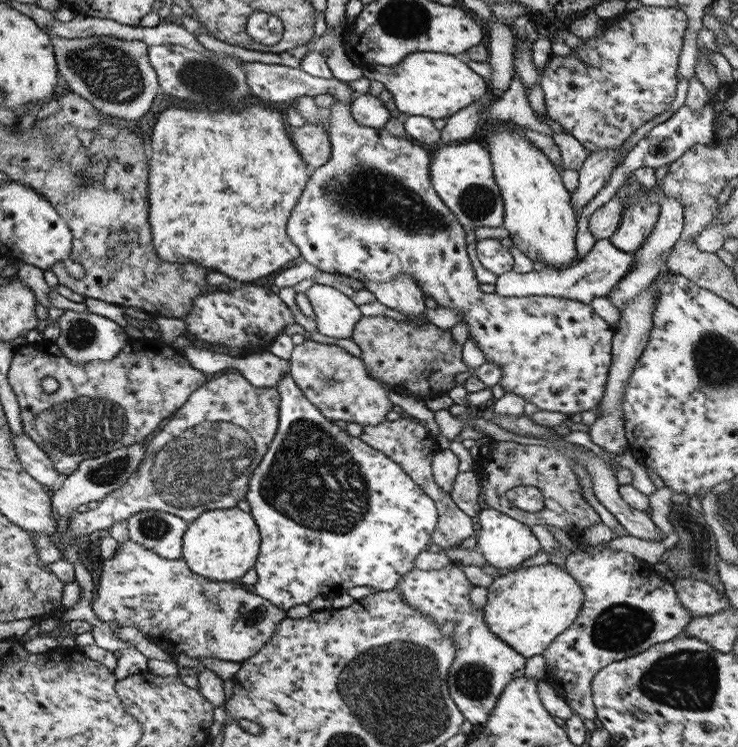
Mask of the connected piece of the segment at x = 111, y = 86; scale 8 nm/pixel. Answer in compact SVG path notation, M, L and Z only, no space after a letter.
M51 36L49 41L59 74L67 88L90 102L93 108L110 117L137 121L158 94L155 71L147 57L149 47L139 41L125 41L109 36L65 39Z

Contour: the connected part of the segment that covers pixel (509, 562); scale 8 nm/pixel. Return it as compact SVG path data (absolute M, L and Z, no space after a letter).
M483 508L474 519L478 535L476 536L476 548L481 552L485 563L493 568L513 568L521 562L531 558L538 550L541 550L537 538L533 536L529 528L521 522L506 516L501 511Z

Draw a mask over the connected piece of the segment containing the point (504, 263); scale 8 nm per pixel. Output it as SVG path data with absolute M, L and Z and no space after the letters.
M493 238L479 239L475 245L475 252L481 266L493 272L495 276L511 271L513 258L503 241Z

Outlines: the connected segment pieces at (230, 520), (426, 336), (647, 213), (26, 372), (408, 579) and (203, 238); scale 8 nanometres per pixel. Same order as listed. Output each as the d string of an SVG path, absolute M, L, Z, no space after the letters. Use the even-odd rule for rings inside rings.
M233 508L206 510L188 522L182 535L181 558L190 571L206 579L229 582L241 578L255 564L260 539L249 513Z
M362 316L350 334L361 350L360 359L368 373L391 390L424 400L431 395L447 393L453 385L453 378L468 370L461 360L461 346L455 347L449 328L437 328L429 322L409 324L396 322L390 317Z
M632 172L615 195L629 196L629 199L624 202L618 227L608 241L615 248L632 254L652 231L660 206L642 193L642 186Z
M145 337L129 338L129 340L126 341L126 345L111 360L90 360L83 364L72 364L68 358L58 354L52 342L43 340L43 342L24 344L14 348L13 357L11 358L11 363L7 371L7 382L18 402L19 416L24 434L43 451L47 459L52 463L55 472L62 477L66 477L77 468L77 464L82 462L82 460L101 457L104 453L108 453L108 451L135 444L145 438L147 434L157 428L157 424L159 424L163 418L169 418L169 416L189 398L189 395L196 388L203 386L203 383L205 383L205 373L191 366L190 362L182 355L181 350L157 339L147 339ZM45 376L51 376L51 378L57 380L58 388L54 392L47 393L41 388L41 380L43 380Z
M449 561L439 570L413 569L402 574L396 585L394 590L399 591L403 603L422 616L442 626L445 622L454 622L450 639L455 654L445 677L448 693L467 722L483 725L505 686L514 678L524 676L526 658L488 629L482 608L471 606L469 591L473 585L463 575L459 564Z
M255 104L214 112L171 107L159 114L147 144L147 222L153 251L161 261L193 263L249 283L300 256L286 235L286 222L310 169L292 145L283 117L273 108Z

